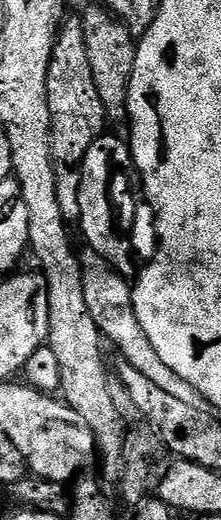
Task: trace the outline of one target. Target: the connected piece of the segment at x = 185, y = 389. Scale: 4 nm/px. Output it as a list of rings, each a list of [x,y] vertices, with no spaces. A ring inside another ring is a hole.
[[[84,249],[81,254],[83,264],[83,283],[85,284],[85,304],[89,308],[89,316],[93,316],[93,324],[97,324],[99,333],[103,335],[108,343],[111,342],[119,349],[122,361],[126,365],[132,366],[134,370],[141,372],[143,376],[161,392],[169,392],[176,400],[181,400],[185,404],[195,402],[197,395],[195,389],[181,376],[174,374],[165,364],[161,364],[161,356],[153,352],[153,344],[149,344],[149,338],[141,328],[137,320],[137,312],[133,308],[134,289],[130,281],[126,282],[118,274],[116,267],[108,262],[96,250]]]

